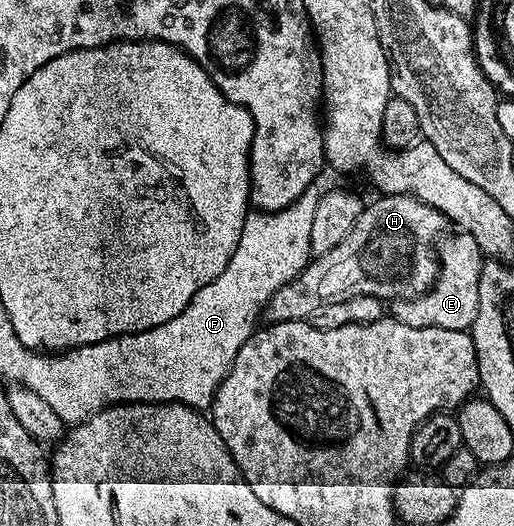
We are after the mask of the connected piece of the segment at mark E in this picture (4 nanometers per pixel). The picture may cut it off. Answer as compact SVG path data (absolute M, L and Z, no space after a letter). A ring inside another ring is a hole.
M457 231L454 237L442 236L437 246L437 278L423 295L406 301L394 301L391 316L407 327L447 327L451 331L473 328L475 311L479 311L479 275L483 254L471 235Z

